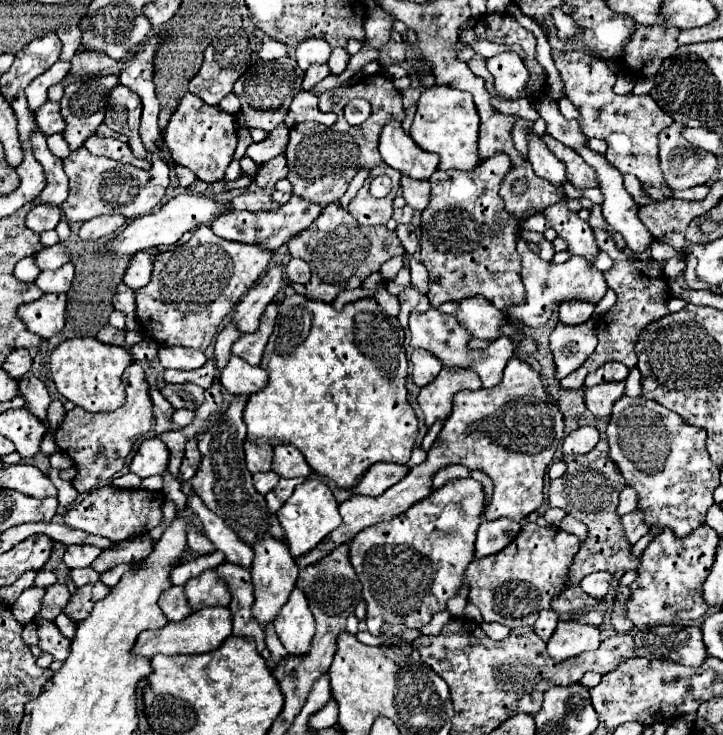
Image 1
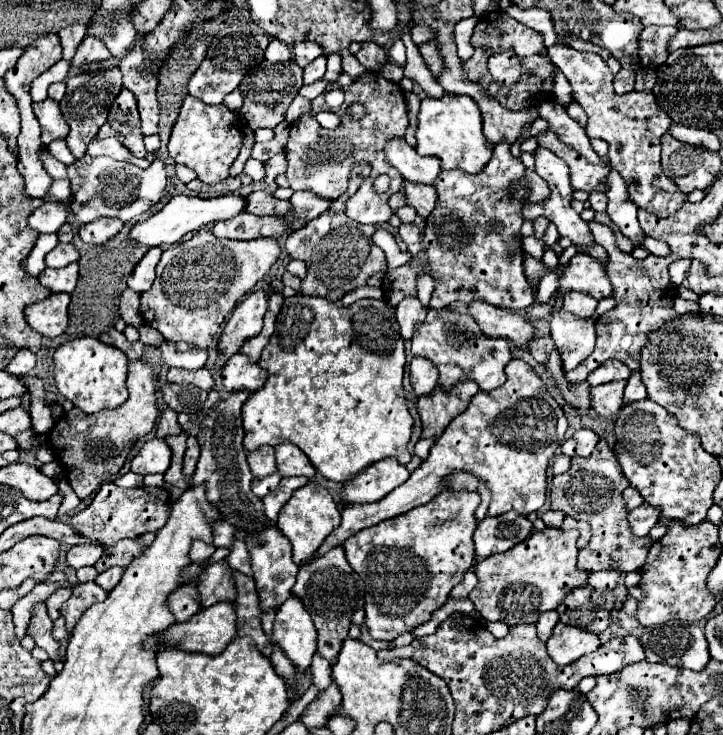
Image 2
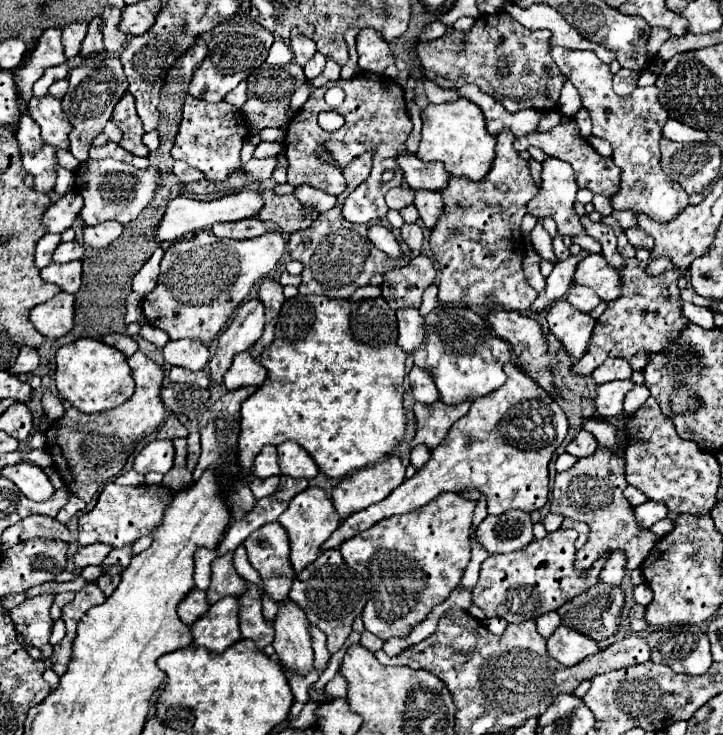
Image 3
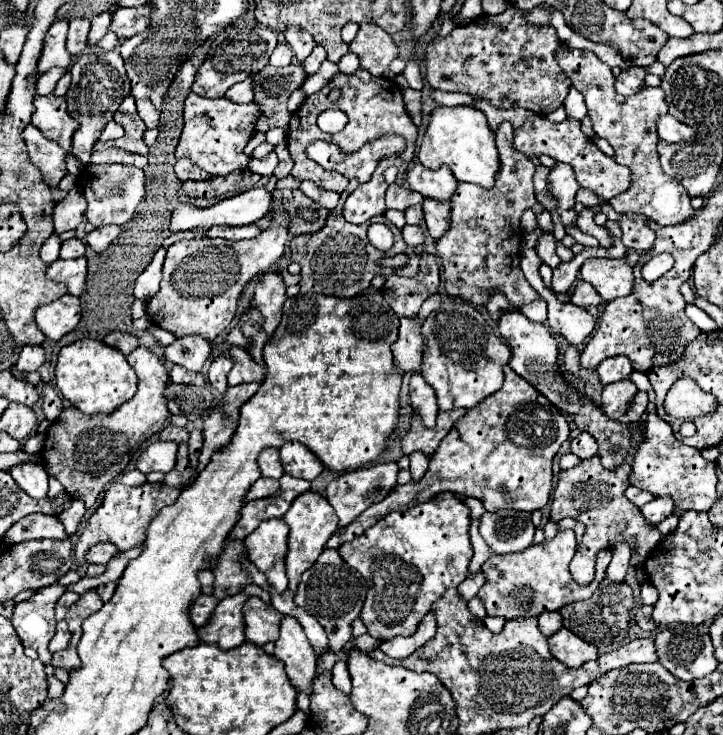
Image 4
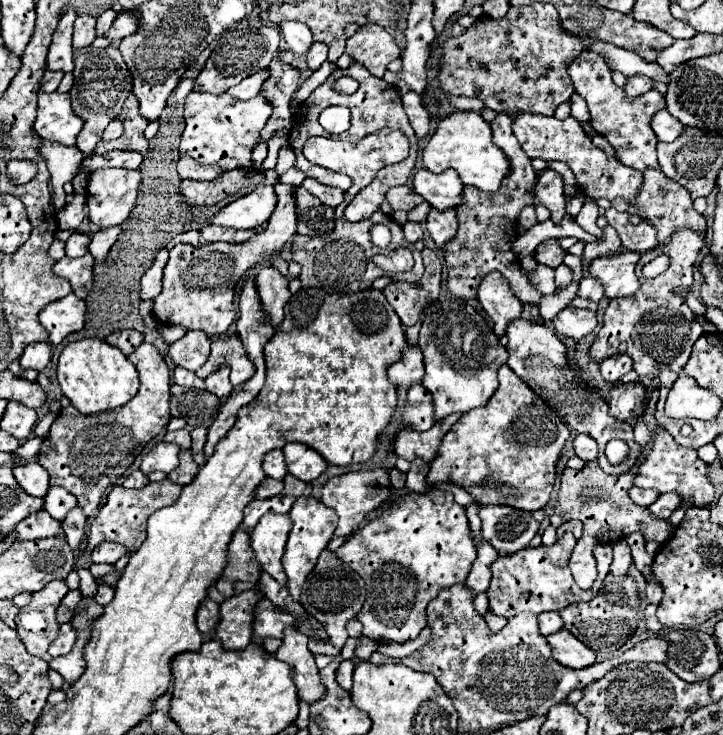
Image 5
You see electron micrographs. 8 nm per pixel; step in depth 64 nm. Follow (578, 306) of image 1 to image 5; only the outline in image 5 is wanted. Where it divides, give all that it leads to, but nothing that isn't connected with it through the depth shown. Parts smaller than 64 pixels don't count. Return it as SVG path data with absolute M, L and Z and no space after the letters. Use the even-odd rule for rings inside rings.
M584 276L582 282L580 282L580 288L578 288L578 296L600 302L600 298L604 296L604 286L602 286L602 282L598 278Z

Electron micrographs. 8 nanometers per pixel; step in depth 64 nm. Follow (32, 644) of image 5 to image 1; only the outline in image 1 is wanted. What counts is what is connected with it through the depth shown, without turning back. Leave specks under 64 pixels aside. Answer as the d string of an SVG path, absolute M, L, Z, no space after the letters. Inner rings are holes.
M36 618L34 622L36 622L38 638L40 638L38 646L40 646L44 652L52 654L54 660L64 662L66 656L68 656L70 640L64 638L64 636L58 632L58 628L56 628L54 622L50 622L50 620L40 620L40 618Z

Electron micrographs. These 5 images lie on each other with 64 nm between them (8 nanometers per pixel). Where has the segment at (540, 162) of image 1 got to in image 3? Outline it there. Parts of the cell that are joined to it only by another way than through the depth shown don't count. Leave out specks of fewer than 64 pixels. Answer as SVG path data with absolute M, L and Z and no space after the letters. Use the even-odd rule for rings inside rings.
M548 158L542 170L542 188L528 204L528 212L536 218L554 218L562 236L584 234L580 216L574 210L578 184L570 164Z

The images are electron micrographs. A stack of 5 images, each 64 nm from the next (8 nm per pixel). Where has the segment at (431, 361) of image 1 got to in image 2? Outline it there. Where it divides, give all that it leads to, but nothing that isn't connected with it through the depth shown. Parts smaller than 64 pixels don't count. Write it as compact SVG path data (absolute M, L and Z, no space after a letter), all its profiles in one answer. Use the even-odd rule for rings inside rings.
M414 358L410 364L410 384L416 396L430 396L436 388L436 366L428 364L428 360Z

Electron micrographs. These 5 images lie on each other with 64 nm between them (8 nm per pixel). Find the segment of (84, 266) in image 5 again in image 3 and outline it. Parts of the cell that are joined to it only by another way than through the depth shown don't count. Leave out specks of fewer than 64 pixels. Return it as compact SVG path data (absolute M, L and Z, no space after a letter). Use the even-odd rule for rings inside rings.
M72 260L66 264L50 264L50 266L42 268L40 274L46 282L60 286L68 294L76 294L82 284L82 262Z

